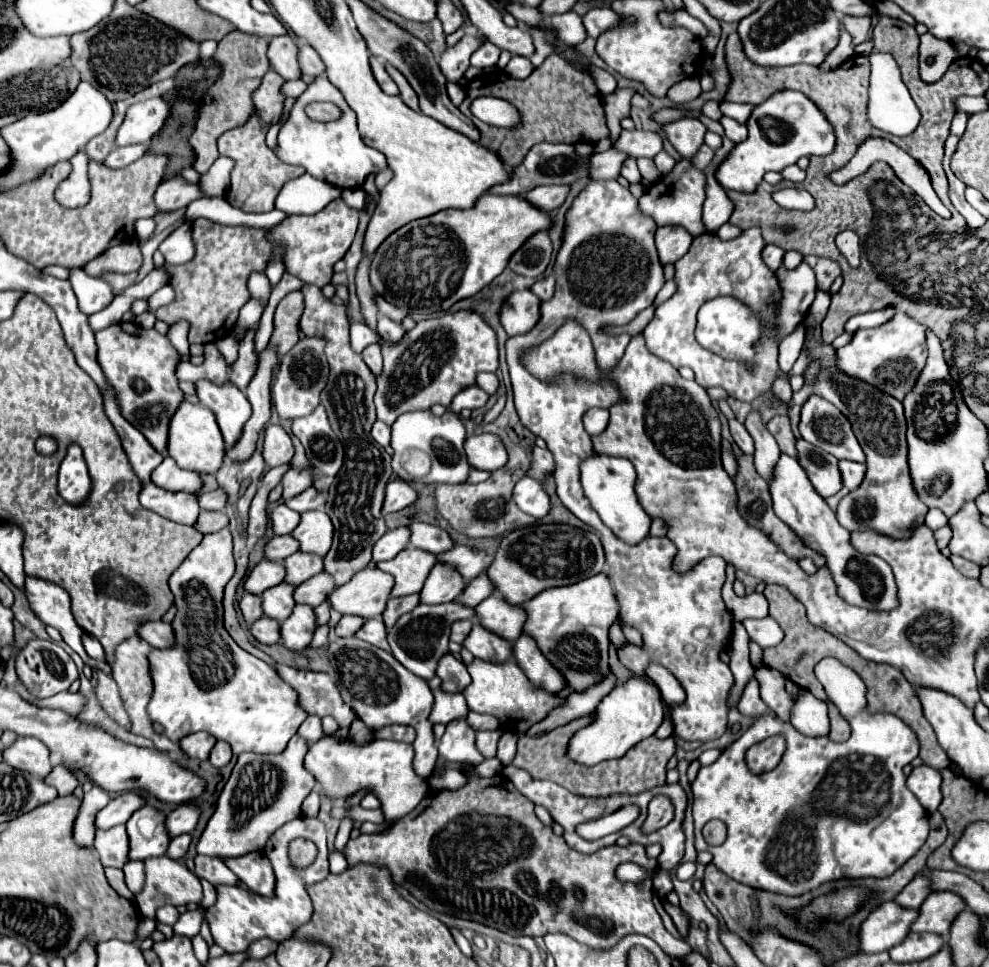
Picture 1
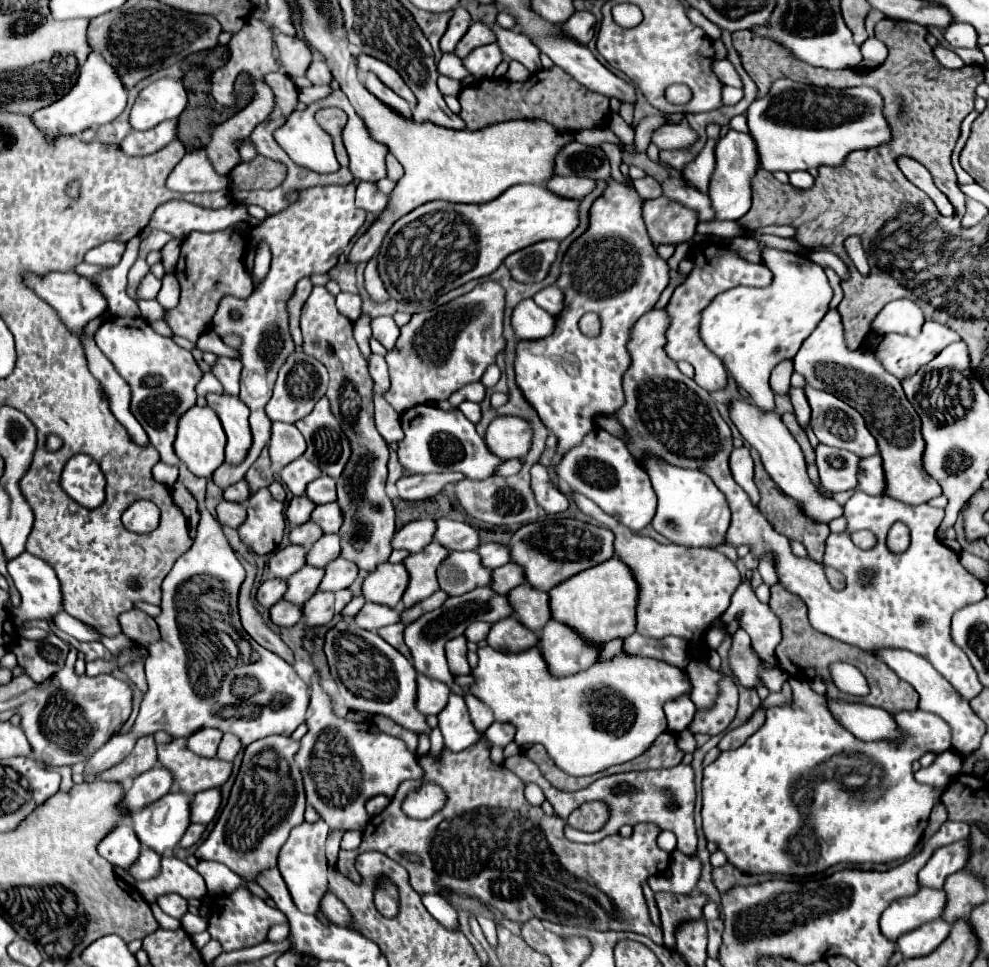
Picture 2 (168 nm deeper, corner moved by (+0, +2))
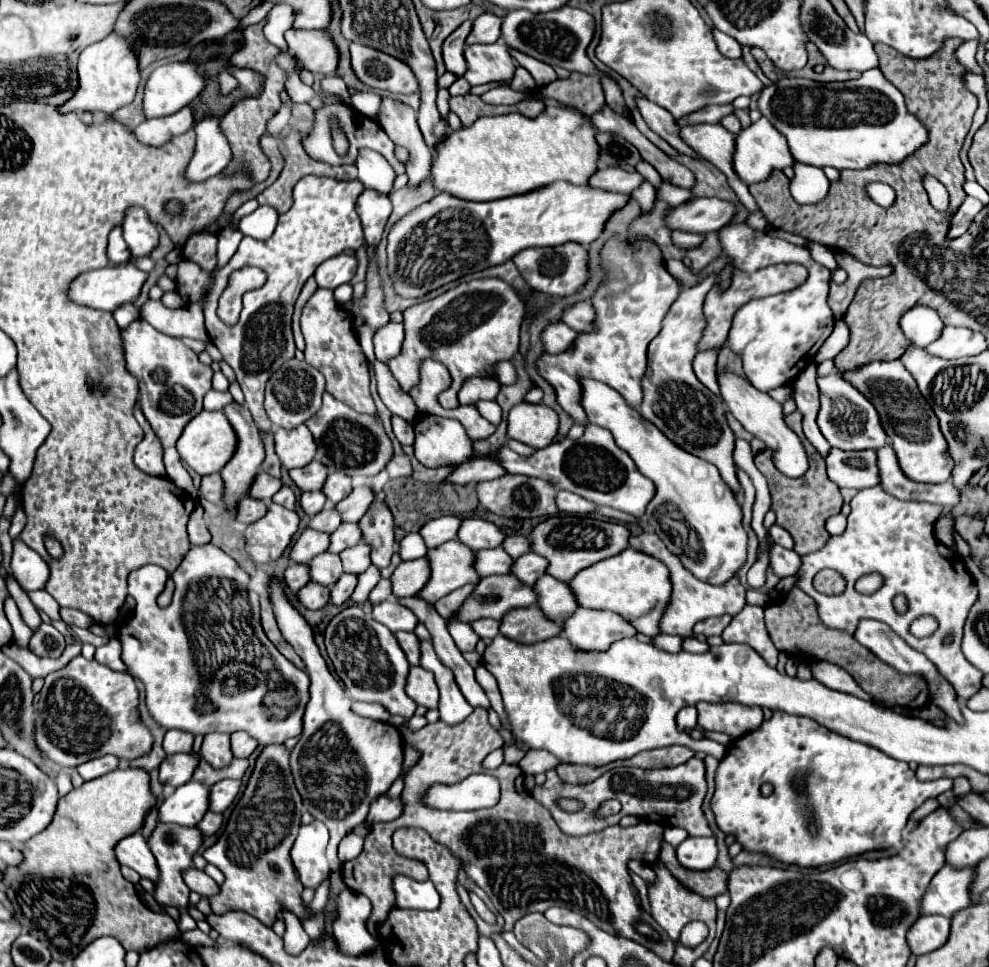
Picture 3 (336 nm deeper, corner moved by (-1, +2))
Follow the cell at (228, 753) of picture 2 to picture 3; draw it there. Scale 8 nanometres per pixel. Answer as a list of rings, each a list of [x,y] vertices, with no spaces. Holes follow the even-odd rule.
[[[244,731],[232,733],[232,753],[234,753],[234,757],[250,757],[256,747],[258,747],[258,741],[252,739],[248,733],[244,733]]]

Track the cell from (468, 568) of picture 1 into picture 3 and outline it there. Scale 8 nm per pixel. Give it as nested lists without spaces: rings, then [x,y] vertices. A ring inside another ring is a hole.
[[[512,535],[512,537],[506,537],[506,541],[504,541],[502,547],[504,547],[514,559],[518,559],[520,555],[524,555],[524,553],[530,551],[530,545],[532,545],[532,541],[530,541],[528,537],[524,537],[524,535]]]

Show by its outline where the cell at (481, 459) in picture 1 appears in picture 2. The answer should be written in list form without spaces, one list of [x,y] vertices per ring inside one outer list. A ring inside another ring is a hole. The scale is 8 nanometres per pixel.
[[[497,417],[485,433],[485,443],[493,455],[503,461],[523,459],[529,451],[531,429],[527,421],[517,417]]]

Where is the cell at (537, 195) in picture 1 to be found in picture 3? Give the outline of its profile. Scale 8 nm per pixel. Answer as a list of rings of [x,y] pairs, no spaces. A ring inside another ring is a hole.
[[[606,167],[606,169],[600,169],[596,175],[592,175],[592,181],[588,181],[588,185],[604,187],[606,191],[632,193],[644,181],[646,179],[638,171],[624,171],[624,169],[618,169],[618,167]]]

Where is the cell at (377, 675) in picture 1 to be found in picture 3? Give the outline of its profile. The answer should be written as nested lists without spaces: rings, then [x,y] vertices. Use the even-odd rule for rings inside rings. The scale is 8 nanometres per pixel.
[[[352,605],[332,617],[324,637],[328,657],[332,659],[338,677],[344,681],[346,691],[354,701],[382,703],[392,715],[414,715],[416,703],[408,699],[404,691],[404,679],[408,675],[410,665],[408,659],[404,659],[404,651],[400,651],[400,645],[396,643],[396,637],[388,627],[366,615],[362,607]]]

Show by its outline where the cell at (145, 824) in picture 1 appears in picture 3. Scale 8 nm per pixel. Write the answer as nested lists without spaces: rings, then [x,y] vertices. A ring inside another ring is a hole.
[[[188,781],[176,787],[158,807],[160,821],[180,823],[186,827],[198,825],[204,813],[208,811],[208,799],[210,799],[210,787],[206,787],[200,781]]]

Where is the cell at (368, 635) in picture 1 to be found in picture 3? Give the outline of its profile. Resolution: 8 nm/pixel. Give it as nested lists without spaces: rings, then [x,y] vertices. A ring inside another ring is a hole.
[[[398,631],[396,639],[398,639],[402,651],[406,653],[410,665],[418,665],[420,663],[420,647],[418,647],[420,641],[418,641],[418,637],[414,633],[408,633],[408,631]]]

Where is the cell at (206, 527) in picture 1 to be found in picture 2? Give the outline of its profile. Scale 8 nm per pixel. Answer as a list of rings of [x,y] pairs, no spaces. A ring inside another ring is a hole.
[[[221,501],[221,503],[217,505],[217,521],[219,521],[221,525],[229,525],[229,527],[237,529],[237,527],[243,523],[245,517],[247,517],[247,511],[245,511],[245,507],[239,505],[239,503]]]

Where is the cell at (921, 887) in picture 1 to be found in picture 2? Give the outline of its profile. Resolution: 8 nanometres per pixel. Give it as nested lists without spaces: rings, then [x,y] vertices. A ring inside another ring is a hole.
[[[967,839],[939,847],[927,865],[919,871],[919,887],[929,887],[929,889],[941,889],[945,879],[957,871],[961,871],[967,863],[969,851],[967,851]]]

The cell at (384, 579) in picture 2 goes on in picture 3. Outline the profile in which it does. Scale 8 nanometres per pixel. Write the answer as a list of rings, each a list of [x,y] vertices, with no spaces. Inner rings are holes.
[[[428,557],[402,561],[392,573],[392,593],[396,597],[412,597],[418,595],[430,579]]]

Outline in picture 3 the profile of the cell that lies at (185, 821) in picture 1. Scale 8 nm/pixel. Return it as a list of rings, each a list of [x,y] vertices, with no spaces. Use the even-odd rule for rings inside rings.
[[[224,779],[218,781],[216,785],[212,785],[210,789],[210,811],[220,811],[224,813],[232,801],[236,799],[236,795],[240,793],[240,779]]]

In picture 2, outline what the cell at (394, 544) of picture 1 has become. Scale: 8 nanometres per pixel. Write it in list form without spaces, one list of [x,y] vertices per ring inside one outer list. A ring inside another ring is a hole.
[[[433,519],[411,521],[393,535],[391,545],[393,545],[393,549],[403,549],[403,551],[409,551],[409,553],[417,553],[427,543],[431,543],[431,533],[433,531],[435,531]]]

